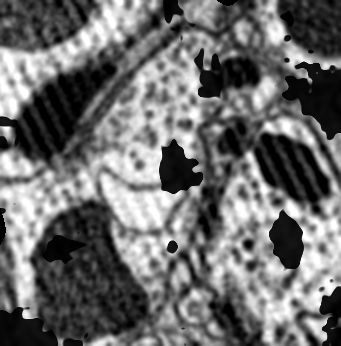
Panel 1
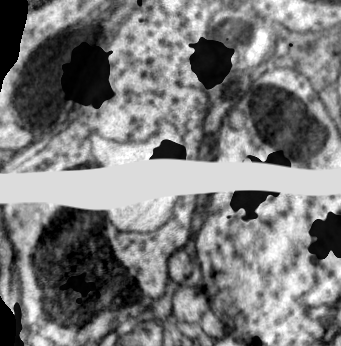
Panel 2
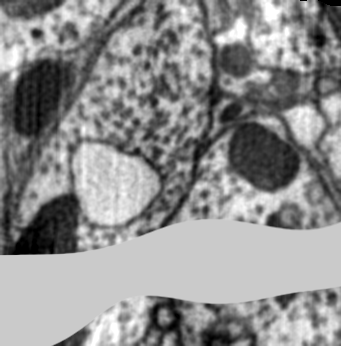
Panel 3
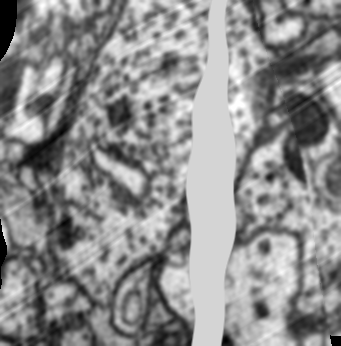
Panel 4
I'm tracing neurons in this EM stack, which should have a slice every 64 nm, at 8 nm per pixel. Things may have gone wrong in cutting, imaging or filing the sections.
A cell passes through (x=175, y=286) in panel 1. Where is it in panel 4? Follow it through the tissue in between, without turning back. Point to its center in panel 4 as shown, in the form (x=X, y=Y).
(x=183, y=237)

